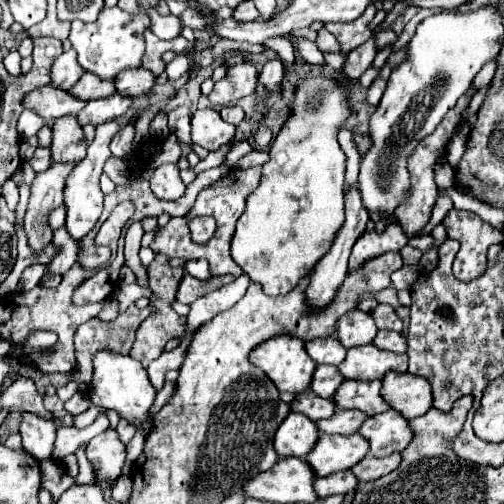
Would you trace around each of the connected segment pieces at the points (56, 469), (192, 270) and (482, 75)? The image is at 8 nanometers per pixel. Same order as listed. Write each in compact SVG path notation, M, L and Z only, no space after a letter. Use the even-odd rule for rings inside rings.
M47 459L41 463L41 471L43 471L43 479L41 479L41 487L47 489L53 499L57 501L71 485L73 479L65 473L65 469L61 465L57 465L53 459Z
M191 259L185 263L185 273L197 277L197 279L209 279L209 265L205 259Z
M497 59L489 61L489 63L487 63L479 73L477 73L477 77L475 77L475 81L473 81L473 87L475 87L475 89L479 89L479 87L487 85L487 83L493 79L495 71L497 71Z

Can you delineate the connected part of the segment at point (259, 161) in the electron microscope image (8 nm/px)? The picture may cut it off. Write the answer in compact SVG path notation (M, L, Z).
M253 151L253 153L245 155L235 167L247 169L247 167L251 167L251 165L263 165L263 163L267 163L267 153L265 153L265 151Z

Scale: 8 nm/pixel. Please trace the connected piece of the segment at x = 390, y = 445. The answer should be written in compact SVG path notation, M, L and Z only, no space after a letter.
M395 409L369 417L361 425L359 433L367 437L369 453L375 457L387 457L395 451L403 451L413 439L413 429L409 427L409 421Z

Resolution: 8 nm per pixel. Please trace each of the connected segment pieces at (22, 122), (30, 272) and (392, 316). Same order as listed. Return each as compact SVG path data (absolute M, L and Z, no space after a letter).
M25 109L18 120L17 130L24 139L37 135L42 127L42 118L30 109Z
M31 265L23 271L23 277L21 277L21 291L23 289L33 289L39 279L47 273L47 265Z
M377 305L373 309L373 317L375 323L379 325L379 329L389 329L389 331L403 331L403 321L397 317L395 309L391 305Z

